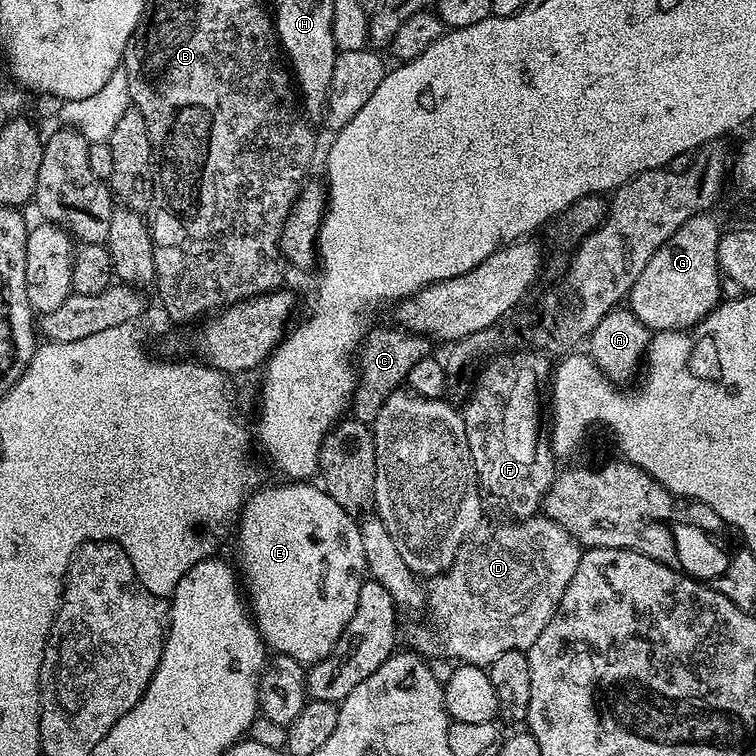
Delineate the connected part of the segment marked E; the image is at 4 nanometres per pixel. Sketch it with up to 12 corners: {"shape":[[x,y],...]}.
{"shape":[[312,482],[251,493],[238,572],[273,653],[334,650],[366,579]]}

